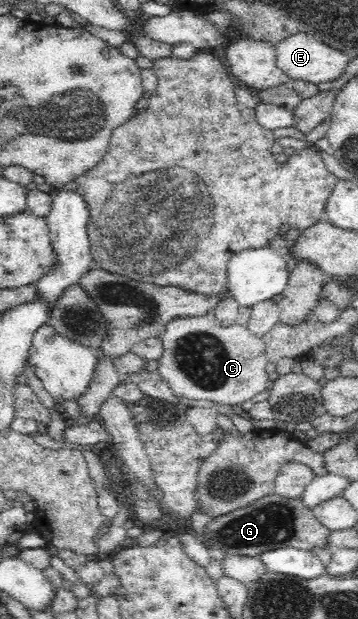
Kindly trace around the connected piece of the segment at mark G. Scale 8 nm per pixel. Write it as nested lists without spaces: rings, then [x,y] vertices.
[[[270,494],[248,506],[236,508],[232,512],[214,517],[204,528],[203,540],[212,549],[229,555],[258,557],[268,550],[294,548],[297,550],[330,550],[328,530],[316,517],[313,509],[300,499],[280,497]]]

